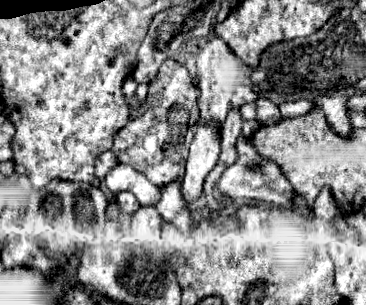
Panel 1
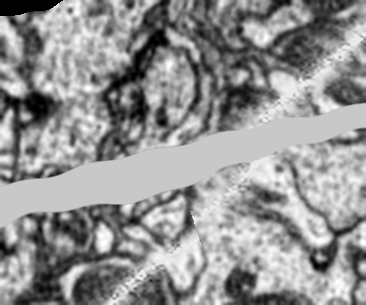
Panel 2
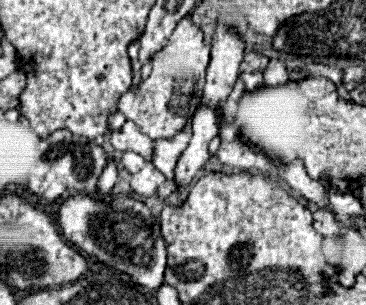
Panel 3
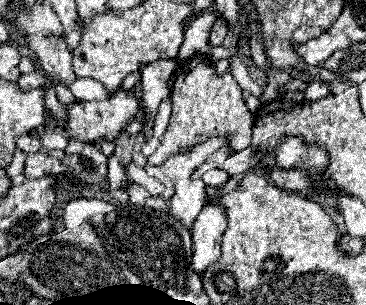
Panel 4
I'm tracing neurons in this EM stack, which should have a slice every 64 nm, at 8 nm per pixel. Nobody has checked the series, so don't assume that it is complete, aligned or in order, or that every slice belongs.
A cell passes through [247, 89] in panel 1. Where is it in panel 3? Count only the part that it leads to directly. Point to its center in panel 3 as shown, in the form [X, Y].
[253, 62]

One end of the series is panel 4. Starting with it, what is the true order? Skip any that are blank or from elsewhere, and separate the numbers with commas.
4, 2, 3, 1

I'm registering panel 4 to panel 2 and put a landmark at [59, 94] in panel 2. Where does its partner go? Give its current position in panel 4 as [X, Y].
[89, 75]

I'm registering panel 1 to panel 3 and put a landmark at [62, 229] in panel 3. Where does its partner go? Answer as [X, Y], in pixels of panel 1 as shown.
[78, 274]

